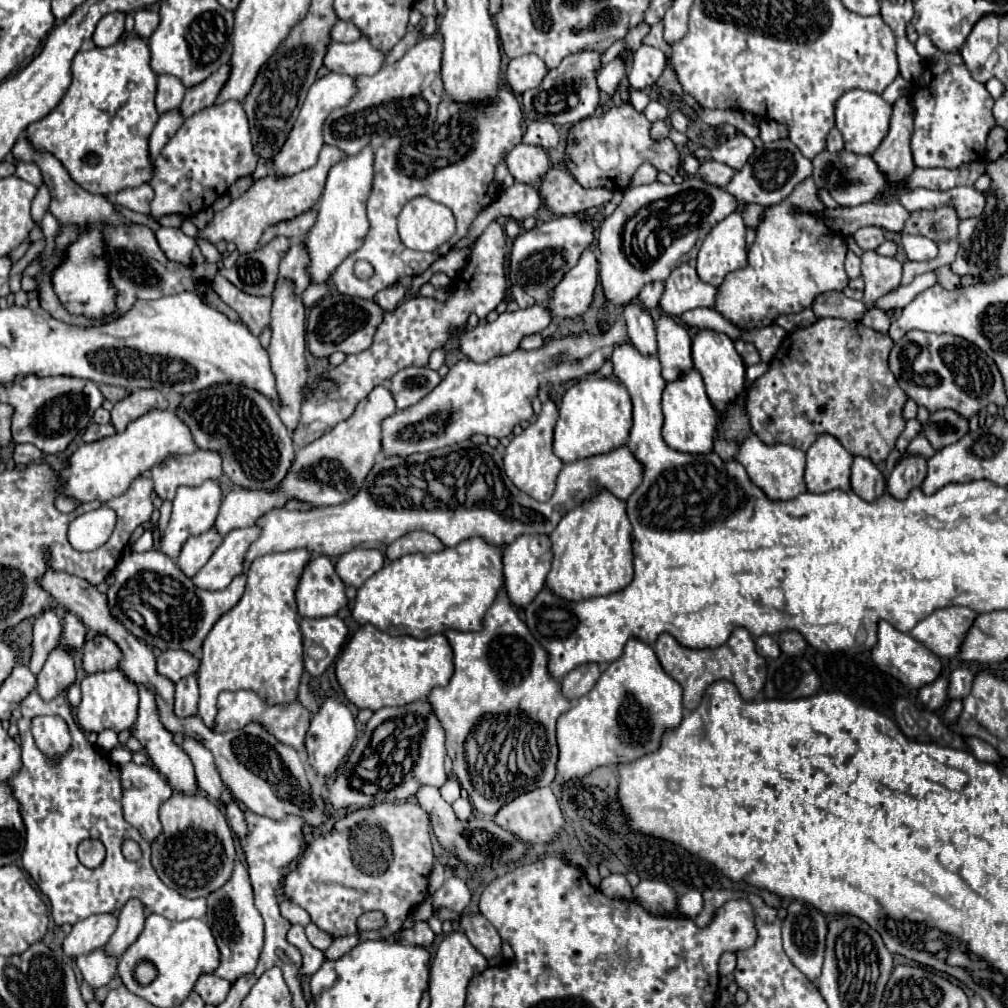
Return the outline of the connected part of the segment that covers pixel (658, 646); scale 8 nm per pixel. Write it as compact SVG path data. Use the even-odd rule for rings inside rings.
M741 627L735 629L731 633L729 641L715 649L687 649L687 647L679 645L669 633L663 633L655 641L653 649L655 649L655 655L661 663L661 667L665 669L665 673L683 687L683 707L687 711L697 709L705 689L711 683L721 681L721 679L731 681L739 689L743 701L753 701L757 697L757 693L763 689L767 665L765 665L765 659L757 655L753 637L749 635L747 629L741 629Z

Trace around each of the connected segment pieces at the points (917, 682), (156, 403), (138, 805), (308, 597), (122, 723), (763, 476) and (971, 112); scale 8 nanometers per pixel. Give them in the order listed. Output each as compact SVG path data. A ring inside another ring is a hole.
M879 621L879 633L877 633L877 637L879 637L879 641L877 641L875 649L871 651L873 663L881 671L885 671L891 677L899 679L903 685L913 687L913 689L921 689L923 685L933 683L941 675L943 665L941 665L939 657L931 649L927 649L923 643L919 643L917 639L913 639L909 633L901 633L893 625L889 625L887 621Z
M139 389L133 391L129 397L121 399L115 403L115 407L111 409L111 423L115 427L117 433L125 431L125 427L139 419L141 415L153 411L153 409L167 409L169 403L167 399L155 391L155 389Z
M133 761L121 765L121 783L125 789L121 803L123 803L123 815L125 815L127 823L131 823L147 843L153 843L161 835L159 807L173 795L169 783L157 769L153 769L149 765L135 765Z
M313 555L307 561L295 595L301 617L329 617L347 605L345 585L325 555Z
M119 669L105 671L105 673L93 673L87 675L81 681L81 705L77 707L77 721L85 731L95 731L101 733L105 729L111 729L115 733L123 729L131 729L131 725L137 719L137 685L127 679L127 675Z
M755 435L745 437L741 443L741 449L737 453L737 461L745 465L745 471L749 473L749 479L771 499L771 501L789 501L801 493L807 491L805 485L805 453L801 449L795 449L791 445L763 445Z
M921 35L915 47L917 53L925 59L923 75L913 81L911 93L911 101L915 107L911 153L915 165L957 169L963 163L983 159L987 135L995 125L991 115L995 99L989 95L983 83L973 81L959 51L941 51L927 35Z

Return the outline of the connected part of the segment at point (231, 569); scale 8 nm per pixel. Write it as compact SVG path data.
M257 527L247 529L233 529L225 535L225 541L221 547L213 553L213 557L207 561L203 569L191 581L199 589L207 591L219 591L225 589L235 575L243 571L243 557L249 549L249 545L259 537Z

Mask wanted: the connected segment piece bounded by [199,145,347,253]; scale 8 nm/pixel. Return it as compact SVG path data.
M325 145L315 167L305 169L295 175L267 175L267 177L255 181L245 195L241 195L239 199L233 199L229 207L215 213L211 223L207 223L207 227L203 231L199 231L199 237L207 239L209 243L217 243L217 241L231 243L233 241L237 245L239 253L249 253L249 251L257 249L259 237L263 235L263 231L269 225L277 225L281 221L295 219L315 207L317 199L321 197L329 169L335 163L343 161L345 157L347 157L345 151L341 151L333 145Z

